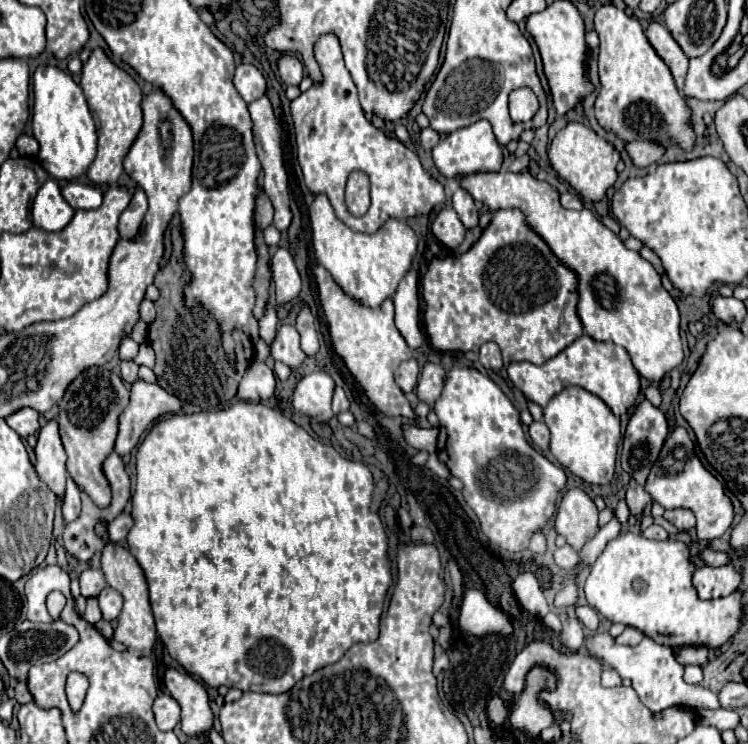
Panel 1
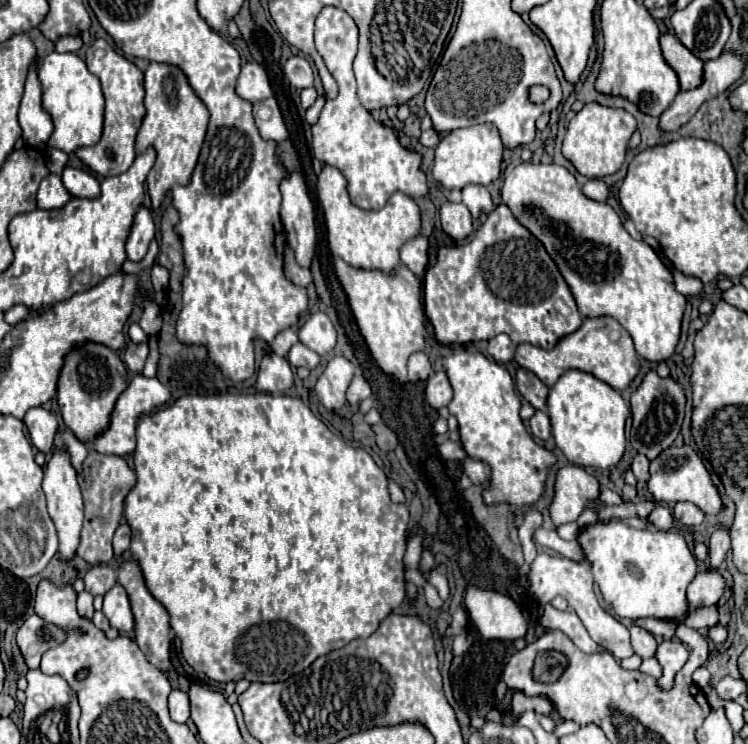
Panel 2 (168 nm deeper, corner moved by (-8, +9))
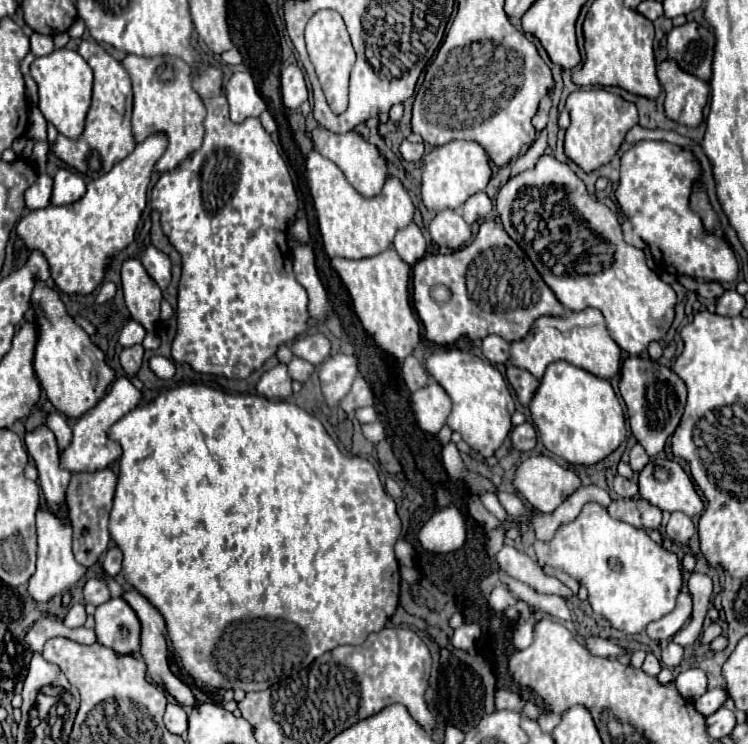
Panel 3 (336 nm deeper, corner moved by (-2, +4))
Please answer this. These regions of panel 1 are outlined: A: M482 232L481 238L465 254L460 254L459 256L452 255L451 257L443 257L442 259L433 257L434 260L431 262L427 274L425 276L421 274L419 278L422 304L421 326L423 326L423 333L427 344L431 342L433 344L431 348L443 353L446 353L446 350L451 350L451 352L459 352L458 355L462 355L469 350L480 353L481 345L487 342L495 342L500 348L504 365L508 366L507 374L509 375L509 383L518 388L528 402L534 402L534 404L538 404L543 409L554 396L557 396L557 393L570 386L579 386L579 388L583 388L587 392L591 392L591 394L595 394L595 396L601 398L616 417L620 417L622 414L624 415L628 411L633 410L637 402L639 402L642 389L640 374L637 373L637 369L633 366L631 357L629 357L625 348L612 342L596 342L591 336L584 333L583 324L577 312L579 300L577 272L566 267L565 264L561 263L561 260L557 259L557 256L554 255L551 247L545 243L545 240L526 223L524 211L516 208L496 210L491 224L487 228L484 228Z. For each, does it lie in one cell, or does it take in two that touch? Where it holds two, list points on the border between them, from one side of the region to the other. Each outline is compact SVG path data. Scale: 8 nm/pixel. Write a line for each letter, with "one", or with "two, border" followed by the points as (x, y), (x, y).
A: two, border (584, 333), (554, 356), (540, 364), (530, 361), (514, 361), (507, 365)

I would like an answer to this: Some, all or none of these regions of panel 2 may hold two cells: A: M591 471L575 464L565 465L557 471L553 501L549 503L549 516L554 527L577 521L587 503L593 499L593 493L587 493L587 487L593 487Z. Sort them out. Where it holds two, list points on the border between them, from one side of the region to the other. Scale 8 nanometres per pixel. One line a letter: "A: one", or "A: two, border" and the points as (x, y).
A: one

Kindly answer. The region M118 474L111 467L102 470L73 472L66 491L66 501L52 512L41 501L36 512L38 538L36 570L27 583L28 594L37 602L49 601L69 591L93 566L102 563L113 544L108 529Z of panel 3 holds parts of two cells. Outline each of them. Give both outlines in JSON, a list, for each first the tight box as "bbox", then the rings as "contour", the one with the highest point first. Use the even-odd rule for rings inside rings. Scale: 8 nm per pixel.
[{"bbox":[66,467,118,570],"contour":[[[111,467],[102,470],[73,472],[66,491],[66,504],[73,526],[72,552],[75,560],[89,570],[102,563],[107,549],[113,544],[108,529],[118,474]]]},{"bbox":[27,501,89,602],"contour":[[[41,501],[36,512],[36,531],[38,538],[36,570],[27,583],[27,588],[33,600],[45,602],[76,586],[89,569],[79,564],[72,552],[73,526],[66,501],[58,504],[56,512],[52,512],[48,504]]]}]

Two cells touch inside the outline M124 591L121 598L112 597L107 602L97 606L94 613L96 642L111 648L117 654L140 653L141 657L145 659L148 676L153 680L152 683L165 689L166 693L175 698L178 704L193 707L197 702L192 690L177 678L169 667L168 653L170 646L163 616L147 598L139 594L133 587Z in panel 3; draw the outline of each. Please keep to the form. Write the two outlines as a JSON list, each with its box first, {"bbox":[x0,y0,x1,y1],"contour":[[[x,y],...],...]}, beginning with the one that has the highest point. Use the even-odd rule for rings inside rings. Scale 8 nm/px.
[{"bbox":[122,587,197,707],"contour":[[[133,587],[124,591],[122,596],[123,600],[133,608],[133,611],[137,614],[137,618],[139,618],[139,623],[141,625],[139,653],[141,657],[145,659],[148,668],[148,676],[153,680],[152,683],[165,689],[166,693],[169,693],[175,698],[178,704],[193,707],[197,702],[196,698],[193,696],[192,690],[188,685],[184,684],[182,680],[177,678],[169,667],[168,653],[170,651],[170,646],[169,639],[166,635],[166,623],[163,616],[147,598],[139,594]]]},{"bbox":[96,597,141,654],"contour":[[[112,597],[96,609],[96,642],[117,654],[139,653],[141,625],[133,608],[122,597]]]}]

